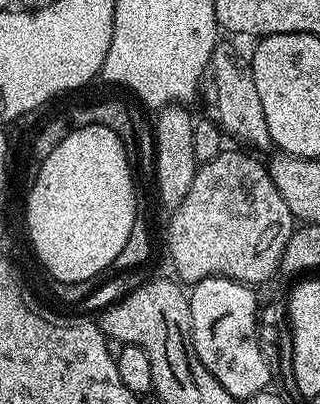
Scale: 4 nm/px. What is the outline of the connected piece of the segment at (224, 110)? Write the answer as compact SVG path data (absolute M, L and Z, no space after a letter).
M245 32L228 34L216 42L209 71L215 85L215 105L220 128L224 134L257 149L271 145L265 113L258 98L257 83L253 80L252 59L258 38Z

